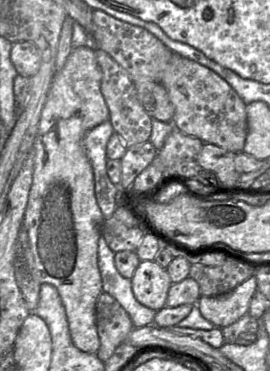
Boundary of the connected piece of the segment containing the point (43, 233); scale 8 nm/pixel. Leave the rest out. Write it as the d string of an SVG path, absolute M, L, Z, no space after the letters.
M91 46L73 48L64 67L55 73L33 145L34 171L22 223L28 237L27 263L32 274L41 284L48 283L57 289L73 344L90 354L96 354L100 346L95 311L97 298L102 292L98 239L105 219L95 197L93 169L83 146L83 138L92 128L110 118L101 92L101 80L102 72Z

